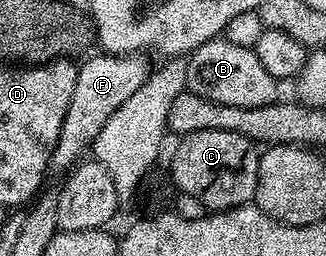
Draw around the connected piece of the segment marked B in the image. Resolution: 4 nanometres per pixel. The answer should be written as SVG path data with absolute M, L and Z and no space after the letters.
M215 38L204 42L189 53L186 60L186 87L205 100L219 100L228 106L255 108L275 103L279 99L279 81L264 70L252 48L236 46L231 40Z

